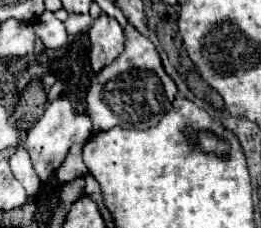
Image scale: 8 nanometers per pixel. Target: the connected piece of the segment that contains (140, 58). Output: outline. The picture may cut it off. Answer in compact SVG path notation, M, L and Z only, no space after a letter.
M128 25L124 33L124 53L94 77L86 95L86 113L92 119L92 133L108 131L112 127L150 129L158 125L166 111L170 111L176 95L176 83L164 71L160 55L152 41L142 37L132 25Z

